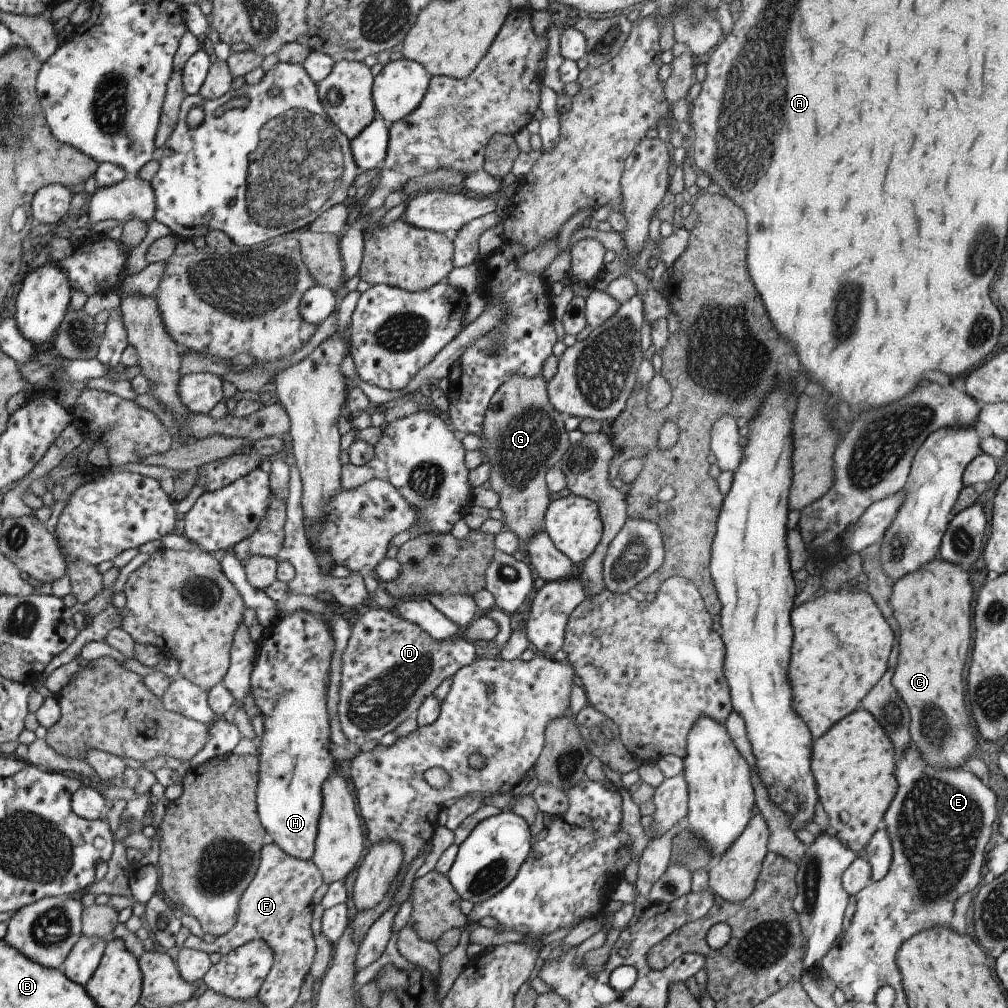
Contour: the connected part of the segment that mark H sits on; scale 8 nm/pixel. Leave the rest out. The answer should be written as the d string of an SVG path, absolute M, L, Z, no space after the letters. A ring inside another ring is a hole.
M298 610L291 614L283 613L279 616L277 622L273 626L269 626L268 630L263 630L256 645L256 656L252 664L250 672L250 690L254 703L261 714L263 732L257 739L257 754L258 754L258 782L256 786L256 812L263 830L271 836L272 842L279 846L279 850L283 850L287 856L297 858L297 860L310 860L313 854L314 840L317 834L317 824L322 805L322 790L321 785L325 782L325 778L336 769L337 762L330 754L328 744L331 743L329 724L327 724L327 709L326 709L326 694L327 674L329 674L329 664L334 650L334 640L331 634L332 630L327 628L327 624L321 620L319 614Z

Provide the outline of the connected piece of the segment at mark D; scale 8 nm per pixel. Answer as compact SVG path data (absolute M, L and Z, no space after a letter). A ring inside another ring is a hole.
M374 605L349 626L349 637L340 658L340 680L336 714L341 732L348 742L355 742L361 750L373 750L381 736L395 730L407 718L415 718L417 707L447 678L452 678L461 668L476 662L474 644L453 635L447 630L443 640L433 640L419 626L409 620L399 620L385 609Z

